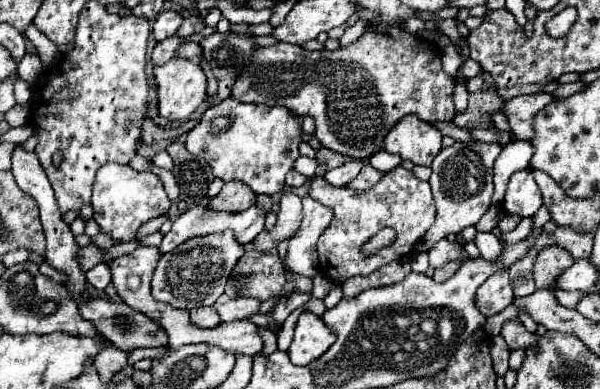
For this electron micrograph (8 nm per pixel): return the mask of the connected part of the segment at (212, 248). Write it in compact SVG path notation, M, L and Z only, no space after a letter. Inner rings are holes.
M226 230L222 234L190 238L188 242L176 246L176 250L160 258L156 272L152 276L152 296L160 302L168 302L184 310L214 306L216 298L224 292L224 284L232 268L242 256L244 256L244 246L238 244L232 230Z

